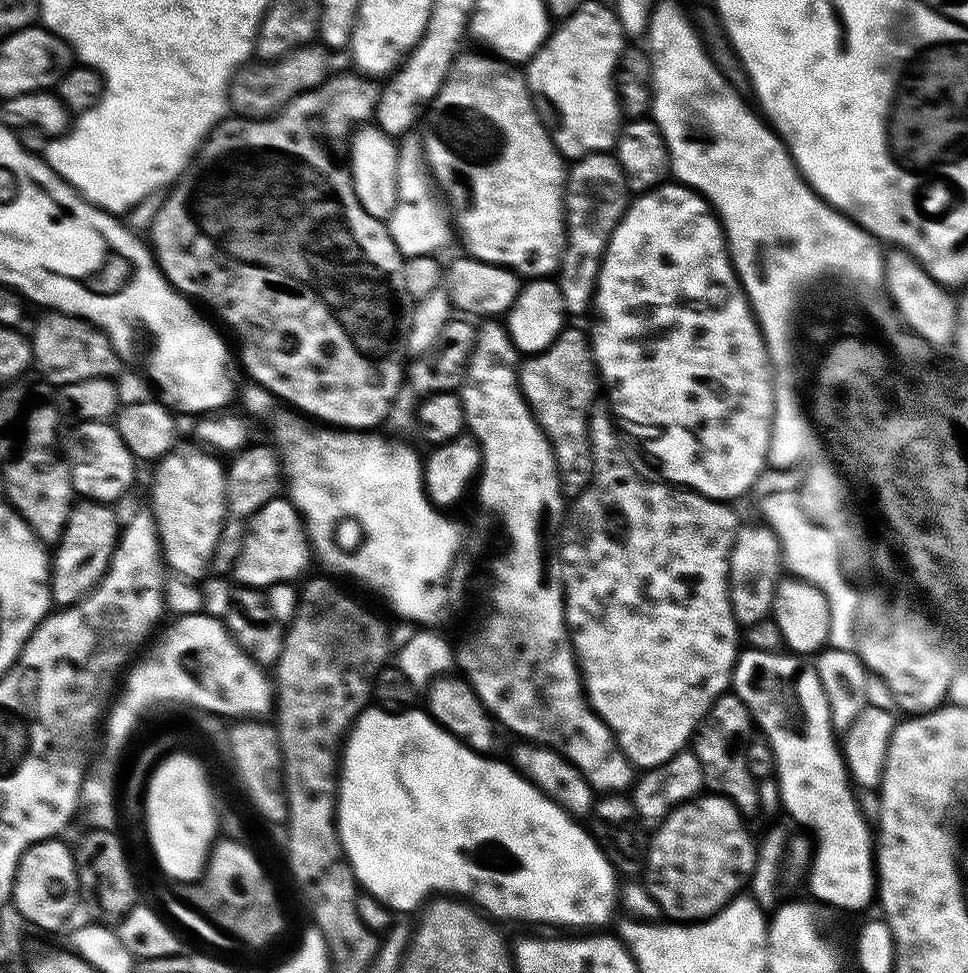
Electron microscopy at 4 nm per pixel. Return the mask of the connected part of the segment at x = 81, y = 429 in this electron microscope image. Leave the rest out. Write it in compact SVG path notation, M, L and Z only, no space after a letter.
M111 423L77 424L74 432L80 441L73 446L72 456L70 452L73 489L89 501L112 502L115 496L122 495L131 486L137 461Z

